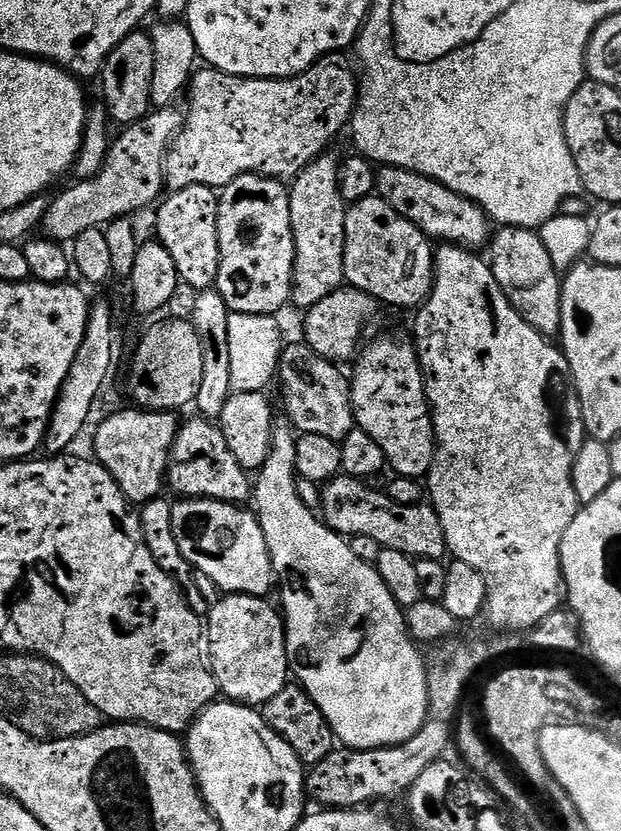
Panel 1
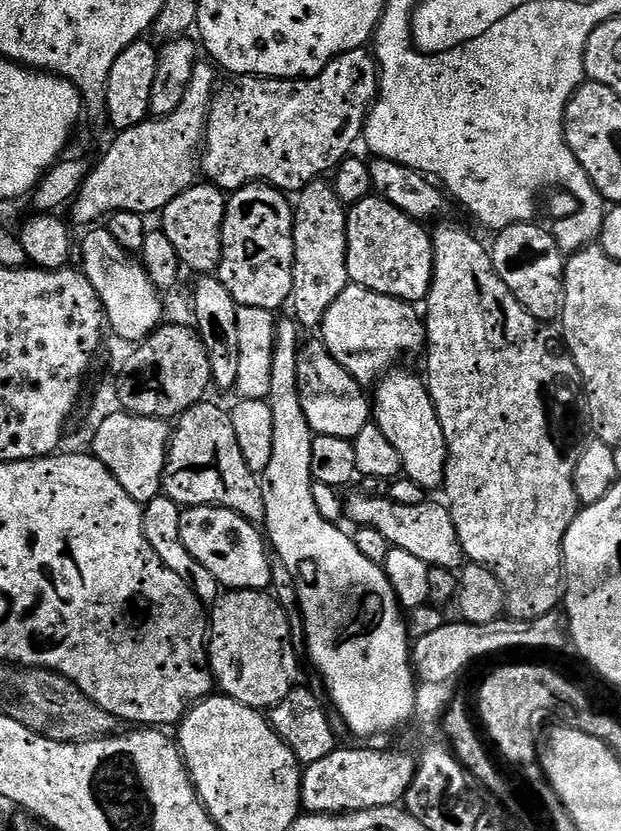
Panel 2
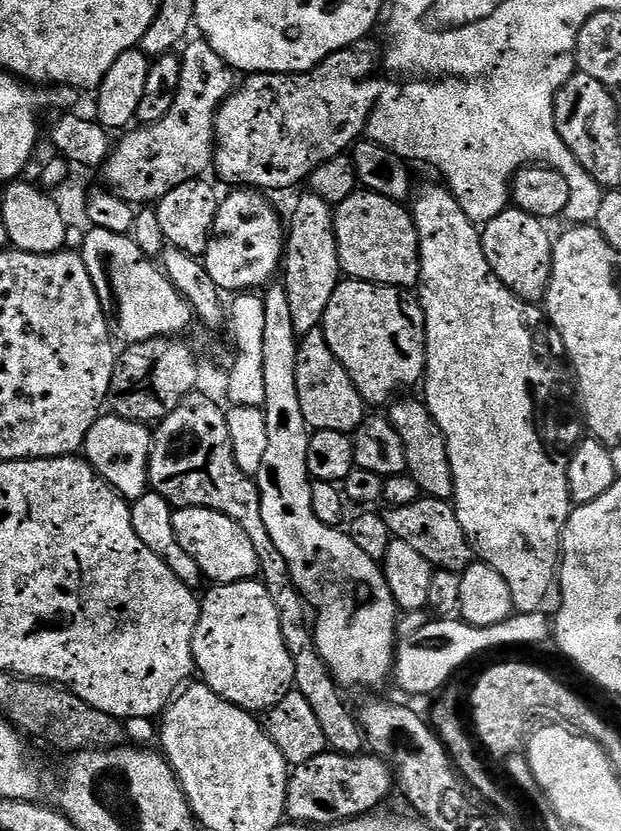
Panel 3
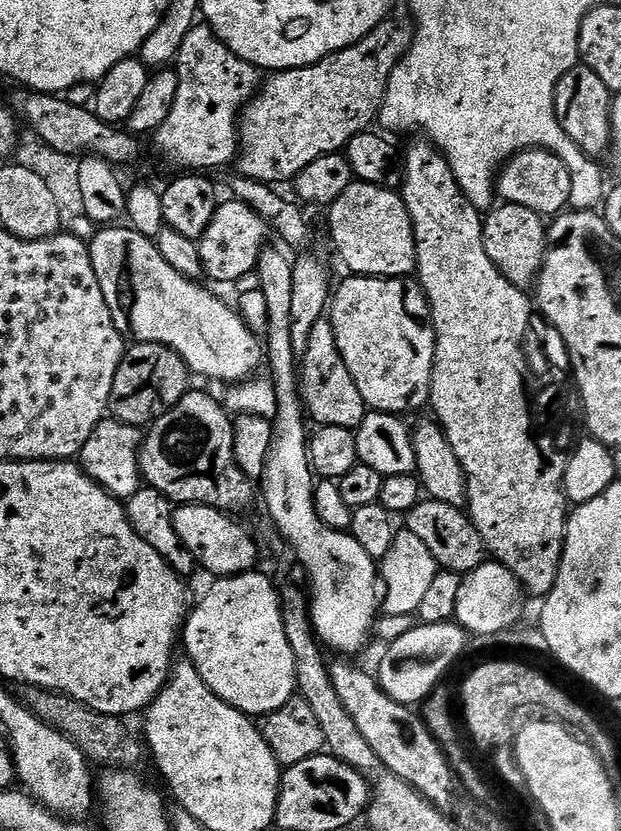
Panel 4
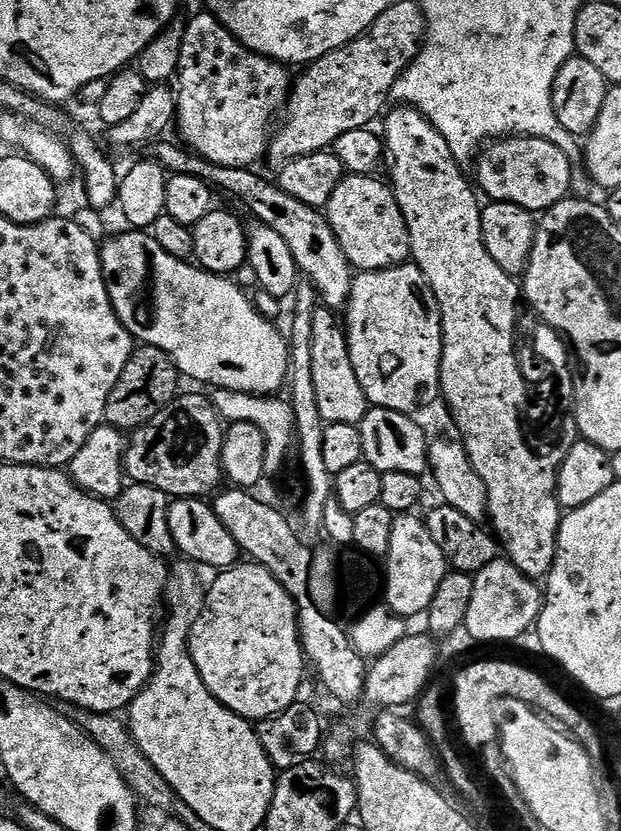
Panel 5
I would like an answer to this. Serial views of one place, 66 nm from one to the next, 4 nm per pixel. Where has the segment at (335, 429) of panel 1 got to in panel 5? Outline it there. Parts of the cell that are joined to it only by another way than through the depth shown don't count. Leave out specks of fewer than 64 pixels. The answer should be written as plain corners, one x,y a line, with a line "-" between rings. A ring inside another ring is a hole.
323,306
317,307
314,318
314,334
310,346
310,359
314,380
314,395
318,398
318,414
322,414
325,424
360,425
368,413
369,403
362,386
354,375
354,366
350,363
350,352
346,328
335,311

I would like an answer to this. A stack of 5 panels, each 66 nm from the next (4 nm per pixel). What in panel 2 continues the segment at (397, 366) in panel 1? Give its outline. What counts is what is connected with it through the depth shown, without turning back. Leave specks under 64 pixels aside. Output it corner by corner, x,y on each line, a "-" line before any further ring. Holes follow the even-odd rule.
392,370
380,377
375,385
376,397
370,400
370,416
386,434
386,439
394,445
400,455
403,475
426,490
439,489
444,483
444,466
448,461
446,438
434,410
434,402
428,393
428,385
412,372

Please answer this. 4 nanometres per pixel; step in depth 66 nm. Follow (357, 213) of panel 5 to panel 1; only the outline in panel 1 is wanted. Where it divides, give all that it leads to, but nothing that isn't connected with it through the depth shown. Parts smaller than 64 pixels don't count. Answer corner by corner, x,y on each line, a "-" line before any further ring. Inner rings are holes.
373,194
367,196
364,200
359,200
356,204
348,208
346,214
346,246
344,247
344,279
351,287
356,288
360,292
364,292
368,296
372,296
381,305
389,304
392,308
412,308
419,309
420,305
428,299
428,295
432,292
432,282
434,279
434,244
429,237
424,235
424,231
418,226
414,226
414,222
410,222
406,218
402,218
402,214
398,214
398,210
394,210
394,206
390,206
386,201
381,200
379,196

